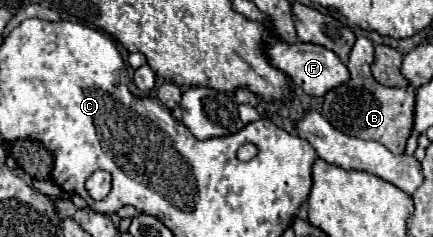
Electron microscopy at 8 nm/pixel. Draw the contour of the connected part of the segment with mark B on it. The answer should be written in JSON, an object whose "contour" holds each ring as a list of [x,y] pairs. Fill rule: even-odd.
{"contour":[[[358,38],[348,60],[350,80],[336,90],[324,96],[322,114],[328,122],[348,134],[362,140],[376,140],[384,144],[392,154],[404,154],[406,140],[412,132],[415,110],[415,89],[408,85],[403,88],[380,86],[371,74],[371,64],[374,62],[374,42],[370,38]]]}

